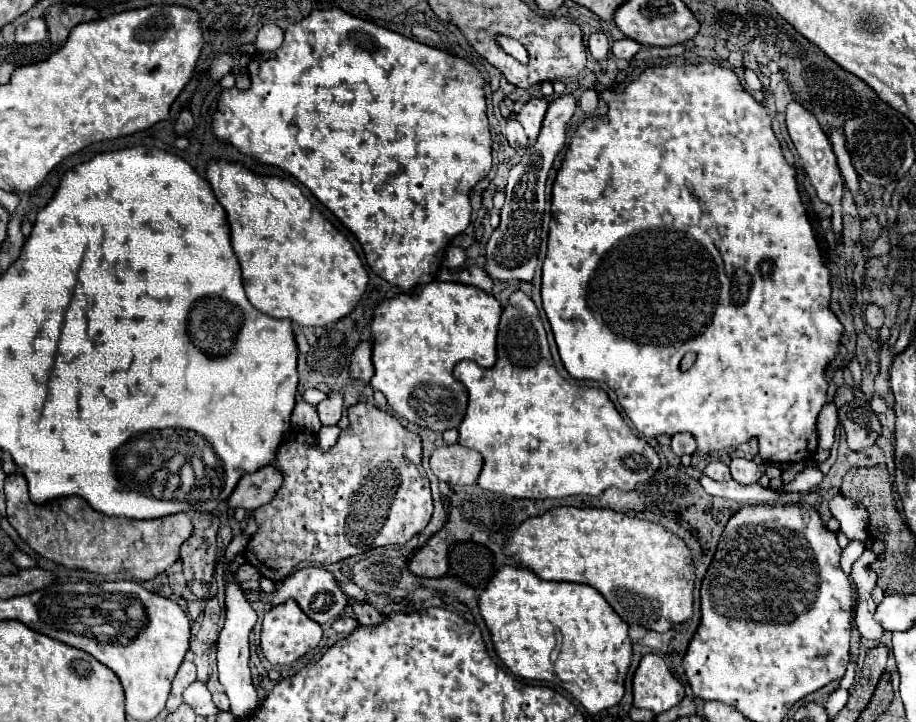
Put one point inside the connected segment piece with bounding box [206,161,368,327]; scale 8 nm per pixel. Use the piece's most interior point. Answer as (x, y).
(296, 265)

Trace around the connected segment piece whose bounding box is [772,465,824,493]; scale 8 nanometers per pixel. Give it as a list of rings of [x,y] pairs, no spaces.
[[[806,465],[800,473],[796,473],[796,477],[786,483],[786,485],[780,485],[780,487],[774,487],[772,491],[778,491],[778,493],[792,493],[792,491],[810,491],[814,489],[820,481],[822,481],[822,471],[818,469],[818,465]]]

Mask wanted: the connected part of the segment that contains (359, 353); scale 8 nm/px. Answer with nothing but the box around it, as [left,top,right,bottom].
[350,341,374,381]

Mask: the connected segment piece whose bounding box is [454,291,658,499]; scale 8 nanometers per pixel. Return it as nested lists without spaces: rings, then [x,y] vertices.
[[[514,291],[514,295],[510,297],[510,303],[508,307],[504,309],[502,313],[502,319],[500,319],[500,329],[498,329],[498,361],[492,369],[482,369],[478,367],[476,363],[472,361],[462,361],[456,365],[454,369],[454,375],[456,379],[460,379],[466,389],[468,389],[468,411],[466,411],[466,417],[460,425],[460,431],[462,431],[462,439],[458,439],[458,443],[462,443],[464,447],[470,447],[470,449],[476,449],[482,453],[484,457],[484,467],[482,467],[482,473],[478,477],[478,485],[482,489],[488,489],[488,491],[496,491],[496,493],[502,493],[502,495],[508,495],[508,497],[516,497],[516,499],[546,499],[546,497],[568,497],[568,495],[592,495],[592,497],[598,497],[602,495],[608,487],[618,487],[618,489],[624,489],[624,491],[632,491],[636,487],[636,483],[640,481],[646,481],[652,477],[654,473],[654,463],[656,463],[656,451],[652,445],[648,445],[642,437],[634,435],[632,429],[626,425],[626,421],[620,417],[620,413],[616,411],[614,403],[610,401],[610,397],[606,395],[606,391],[598,389],[598,387],[578,387],[578,385],[572,385],[568,383],[554,367],[554,361],[552,361],[552,355],[550,355],[550,349],[548,349],[548,341],[546,341],[546,331],[544,331],[544,325],[540,321],[540,315],[538,315],[538,309],[534,305],[534,301],[524,295],[522,291]]]

